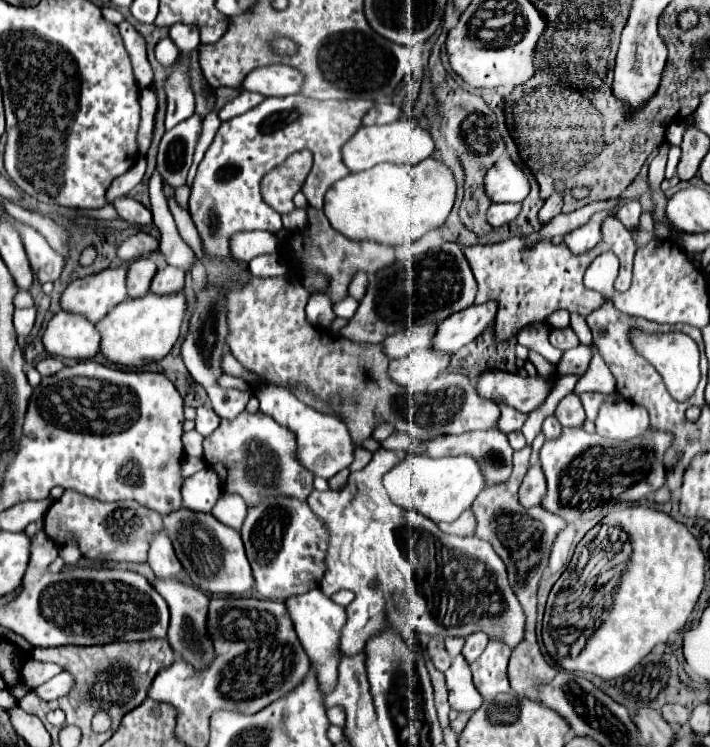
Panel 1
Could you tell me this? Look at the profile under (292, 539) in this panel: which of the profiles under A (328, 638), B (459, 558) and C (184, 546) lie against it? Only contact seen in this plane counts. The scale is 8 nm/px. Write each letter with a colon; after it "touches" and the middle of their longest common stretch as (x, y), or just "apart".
A: touches (303, 593)
B: touches (330, 538)
C: touches (245, 554)

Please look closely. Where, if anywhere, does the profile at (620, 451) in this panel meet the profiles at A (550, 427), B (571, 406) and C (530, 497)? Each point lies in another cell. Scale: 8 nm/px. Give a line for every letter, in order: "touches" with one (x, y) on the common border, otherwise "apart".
A: touches (556, 438)
B: touches (572, 427)
C: touches (545, 482)

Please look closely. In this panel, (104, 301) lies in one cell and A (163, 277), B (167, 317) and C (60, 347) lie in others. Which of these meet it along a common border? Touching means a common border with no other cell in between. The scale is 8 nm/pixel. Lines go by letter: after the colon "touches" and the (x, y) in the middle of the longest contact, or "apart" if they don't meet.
A: apart
B: touches (111, 309)
C: touches (79, 313)

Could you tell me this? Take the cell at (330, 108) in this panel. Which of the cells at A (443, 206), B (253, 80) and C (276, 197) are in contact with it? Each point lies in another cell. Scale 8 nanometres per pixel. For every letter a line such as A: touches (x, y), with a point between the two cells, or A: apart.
A: touches (330, 186)
B: touches (282, 97)
C: touches (284, 162)

